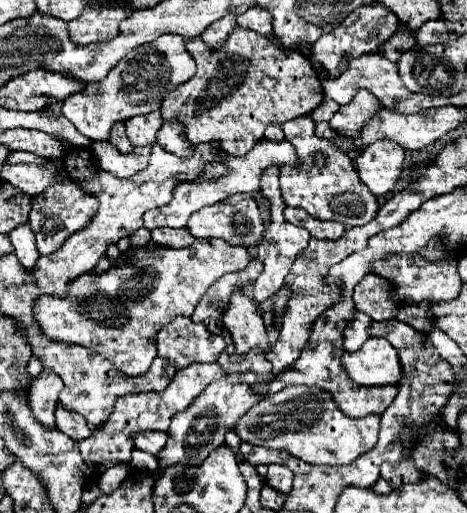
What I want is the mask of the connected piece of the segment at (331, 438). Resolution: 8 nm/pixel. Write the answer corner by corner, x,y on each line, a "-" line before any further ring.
285,386
281,392
263,398
253,410
245,412
233,430
241,442
277,448
309,464
339,466
351,464
365,452
365,444
361,446
361,424
365,424
365,418
355,420
345,416
329,392
313,386

